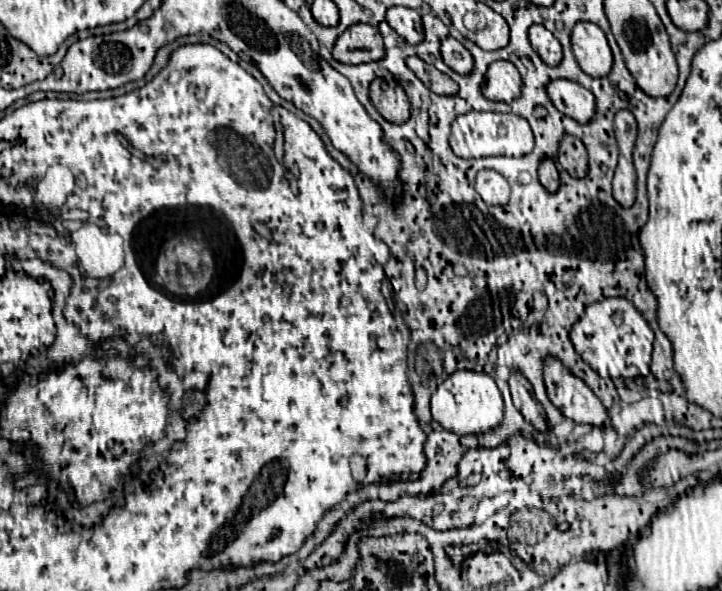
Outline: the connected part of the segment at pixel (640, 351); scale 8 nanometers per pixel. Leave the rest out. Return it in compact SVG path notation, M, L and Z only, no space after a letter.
M607 298L587 306L581 320L571 330L571 342L579 356L604 379L633 379L649 374L653 330L625 298Z

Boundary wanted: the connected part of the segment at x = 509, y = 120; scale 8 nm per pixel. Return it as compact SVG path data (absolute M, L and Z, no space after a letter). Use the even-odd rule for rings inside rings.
M469 112L457 118L471 158L481 156L525 156L533 150L533 132L525 118L501 112Z

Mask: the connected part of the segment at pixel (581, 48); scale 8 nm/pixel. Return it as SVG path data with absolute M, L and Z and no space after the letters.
M579 22L571 34L577 64L591 78L603 78L611 72L613 54L603 30L591 22Z

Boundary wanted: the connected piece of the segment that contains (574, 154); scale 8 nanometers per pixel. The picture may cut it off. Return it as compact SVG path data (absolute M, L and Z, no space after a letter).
M567 134L561 140L557 160L575 178L583 178L587 174L587 150L585 150L583 142L575 136Z

